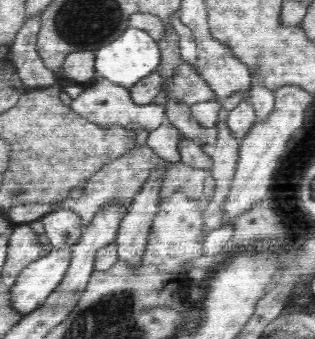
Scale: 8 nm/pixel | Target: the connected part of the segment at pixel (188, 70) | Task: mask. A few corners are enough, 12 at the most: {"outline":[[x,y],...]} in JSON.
{"outline":[[182,61],[158,102],[217,100],[194,66]]}

